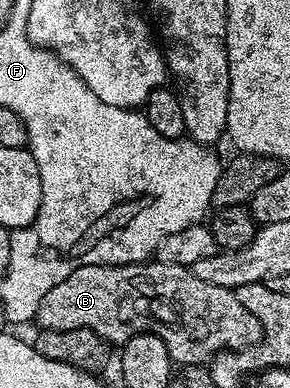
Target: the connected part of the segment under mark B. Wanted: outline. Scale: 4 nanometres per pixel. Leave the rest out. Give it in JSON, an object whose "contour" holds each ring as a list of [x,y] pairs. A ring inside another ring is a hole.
{"contour":[[[144,261],[141,263],[126,263],[125,265],[81,265],[81,269],[73,269],[69,273],[69,277],[65,277],[65,281],[57,281],[57,285],[53,285],[53,289],[49,289],[49,293],[45,293],[45,297],[41,297],[41,305],[35,313],[34,322],[38,324],[44,331],[64,331],[65,329],[93,329],[93,333],[97,333],[97,337],[101,337],[108,345],[122,345],[134,337],[134,335],[156,335],[161,337],[161,341],[165,341],[165,349],[169,349],[169,357],[172,364],[179,363],[203,363],[210,364],[211,360],[219,354],[220,351],[241,351],[250,349],[260,342],[263,338],[263,326],[257,317],[253,317],[253,313],[249,313],[249,309],[245,309],[242,298],[232,288],[222,287],[221,285],[213,285],[209,281],[200,281],[190,267],[182,267],[181,265],[169,265],[168,263],[160,263],[158,261]]]}

